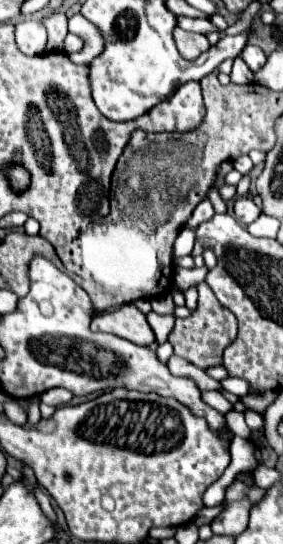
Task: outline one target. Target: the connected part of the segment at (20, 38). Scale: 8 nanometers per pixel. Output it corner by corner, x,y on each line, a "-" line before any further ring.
24,19
16,25
16,44
25,55
40,55
44,53
48,35
40,21

